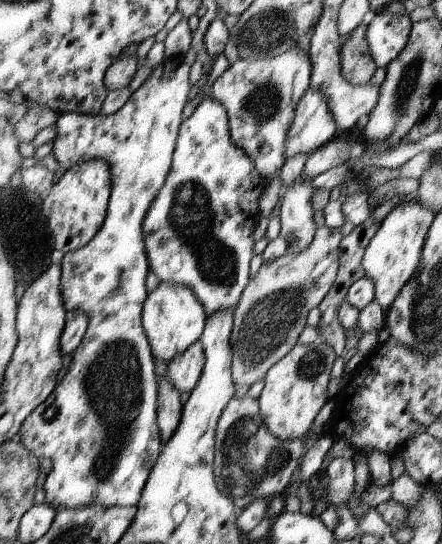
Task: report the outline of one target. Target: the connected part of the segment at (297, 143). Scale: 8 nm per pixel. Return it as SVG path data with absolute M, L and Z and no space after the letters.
M307 90L298 103L293 125L287 135L286 159L291 159L297 154L310 154L321 146L325 146L338 135L338 127L334 122L333 112L330 111L330 97L320 90Z

